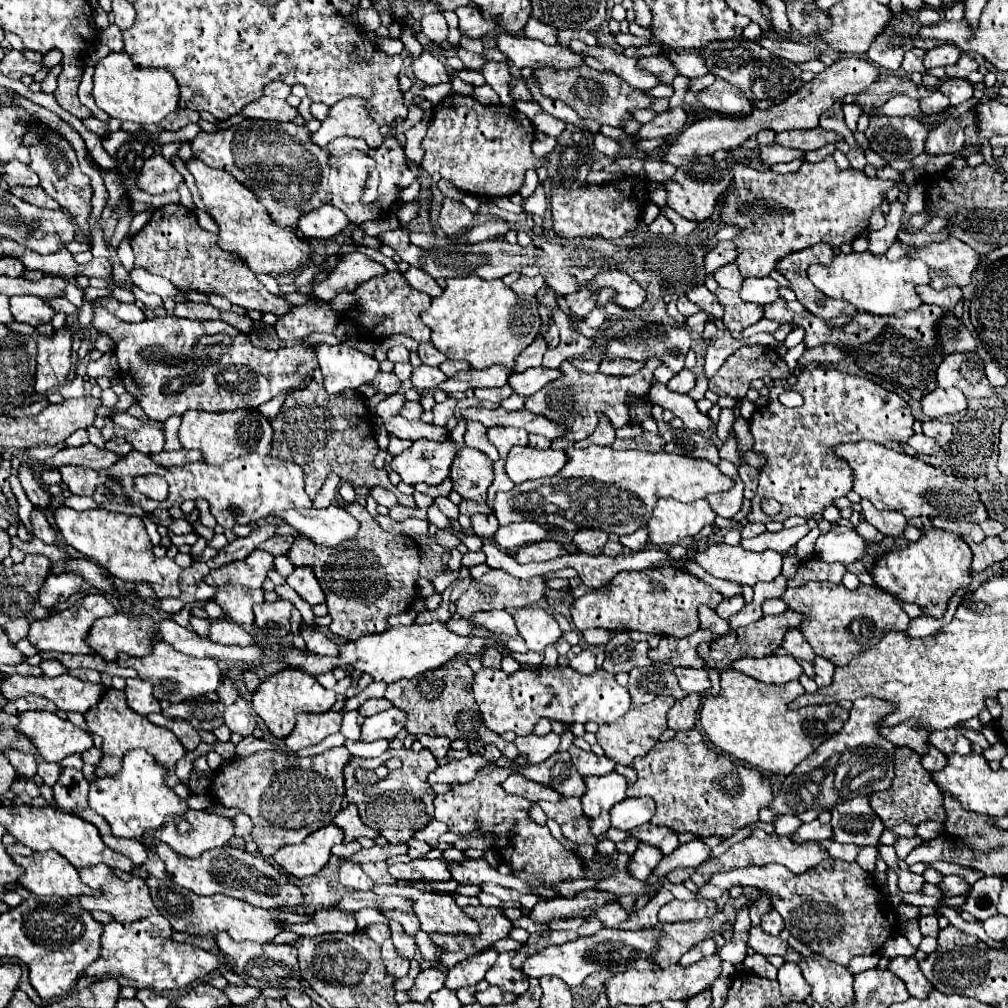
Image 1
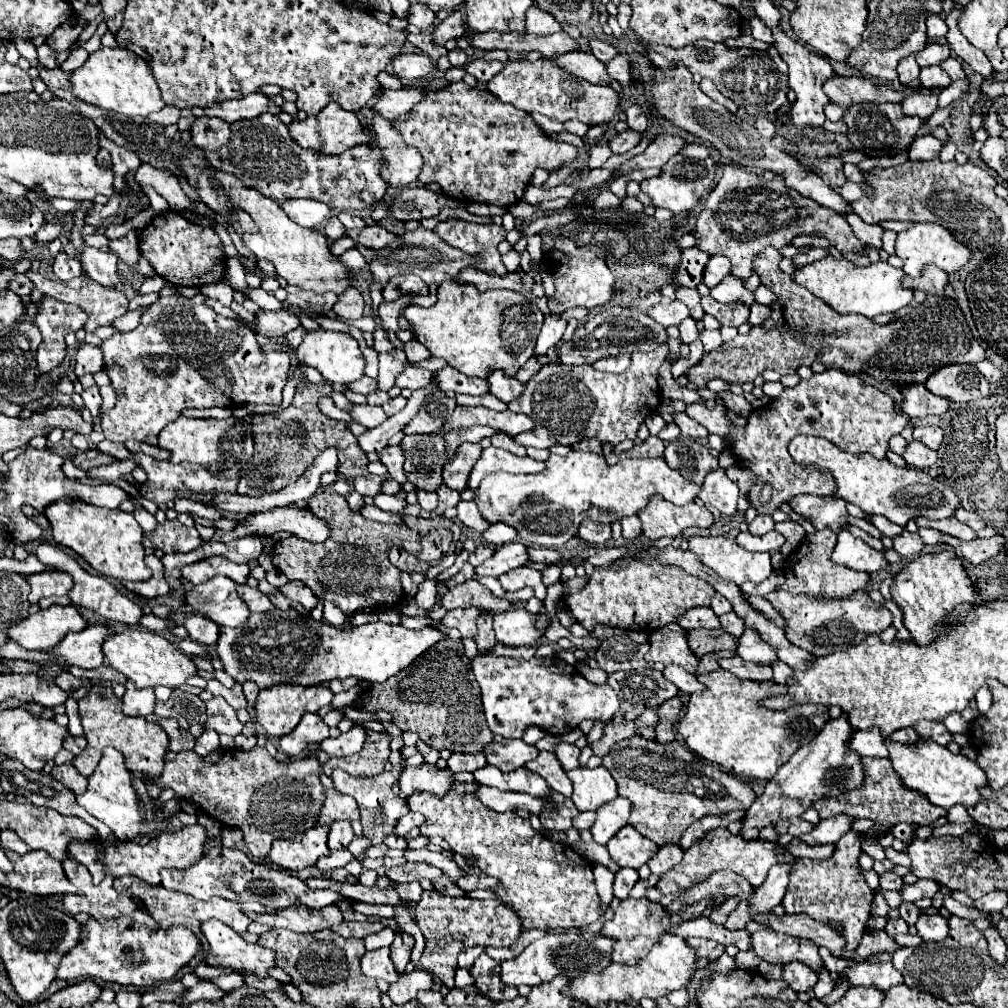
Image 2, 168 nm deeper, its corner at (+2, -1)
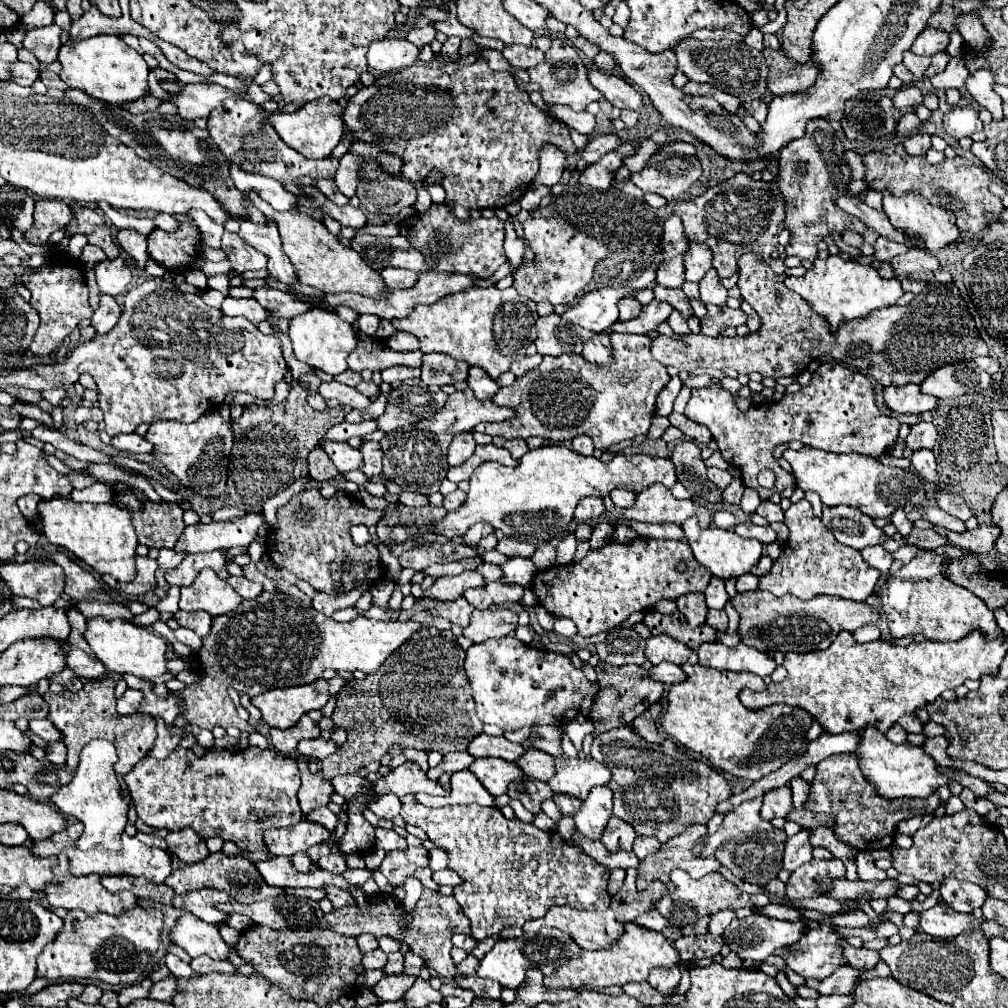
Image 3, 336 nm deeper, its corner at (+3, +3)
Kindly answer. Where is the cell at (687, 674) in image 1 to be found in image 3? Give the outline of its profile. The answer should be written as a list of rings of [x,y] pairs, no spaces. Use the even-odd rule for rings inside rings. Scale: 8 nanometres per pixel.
[[[661,662],[661,664],[653,666],[653,668],[649,670],[649,676],[651,676],[653,680],[657,680],[657,682],[667,684],[667,686],[685,680],[685,672],[681,670],[681,666],[671,664],[671,662]]]

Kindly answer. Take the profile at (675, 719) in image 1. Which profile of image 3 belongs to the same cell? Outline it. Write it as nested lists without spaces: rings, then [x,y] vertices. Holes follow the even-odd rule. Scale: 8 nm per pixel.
[[[637,716],[633,722],[633,732],[637,736],[641,736],[643,740],[651,742],[651,744],[661,744],[663,742],[663,736],[657,732],[657,726],[655,726],[655,720],[651,718],[645,718],[645,716]]]

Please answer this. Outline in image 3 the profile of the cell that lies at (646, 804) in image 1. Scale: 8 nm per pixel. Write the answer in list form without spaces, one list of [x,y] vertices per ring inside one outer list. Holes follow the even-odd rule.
[[[595,786],[593,790],[589,790],[589,796],[581,802],[581,808],[573,814],[575,828],[591,840],[601,838],[601,830],[605,828],[605,822],[613,816],[611,798],[613,792],[607,790],[605,786]]]

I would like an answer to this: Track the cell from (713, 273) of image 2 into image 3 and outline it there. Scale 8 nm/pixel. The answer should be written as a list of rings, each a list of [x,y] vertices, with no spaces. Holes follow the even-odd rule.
[[[689,242],[689,248],[683,254],[685,280],[687,282],[699,282],[705,276],[705,272],[711,268],[709,258],[711,258],[711,254],[709,254],[709,248],[705,244]]]

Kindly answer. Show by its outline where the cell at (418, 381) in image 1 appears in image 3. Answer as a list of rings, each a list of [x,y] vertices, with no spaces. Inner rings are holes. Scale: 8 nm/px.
[[[393,366],[381,372],[383,382],[391,384],[391,382],[403,382],[407,378],[417,378],[419,376],[419,368],[405,368],[405,366]]]

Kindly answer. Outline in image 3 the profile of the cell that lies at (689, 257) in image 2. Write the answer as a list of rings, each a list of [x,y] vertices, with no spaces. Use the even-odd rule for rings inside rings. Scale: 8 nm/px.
[[[671,258],[667,262],[663,262],[657,270],[657,278],[655,282],[659,286],[665,286],[665,288],[681,288],[681,284],[685,282],[685,274],[681,270],[681,258]]]

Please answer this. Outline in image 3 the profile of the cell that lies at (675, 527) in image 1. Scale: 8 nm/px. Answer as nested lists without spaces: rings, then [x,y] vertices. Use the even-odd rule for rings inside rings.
[[[655,484],[643,492],[637,494],[635,504],[625,510],[623,514],[627,520],[637,522],[675,522],[683,524],[687,518],[697,516],[701,528],[711,526],[711,514],[709,510],[699,504],[697,500],[677,500],[671,490],[663,484]]]

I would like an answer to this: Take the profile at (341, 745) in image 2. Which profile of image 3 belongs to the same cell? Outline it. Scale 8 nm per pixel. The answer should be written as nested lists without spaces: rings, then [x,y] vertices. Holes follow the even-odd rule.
[[[315,738],[315,740],[301,740],[297,746],[299,754],[303,754],[305,758],[313,758],[313,760],[325,760],[327,756],[331,756],[337,746],[331,740],[323,740],[323,738]]]

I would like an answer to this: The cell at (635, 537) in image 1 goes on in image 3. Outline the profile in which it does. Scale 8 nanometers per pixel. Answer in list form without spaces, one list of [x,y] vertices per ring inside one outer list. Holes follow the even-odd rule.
[[[615,488],[615,490],[611,490],[611,500],[613,500],[615,506],[619,506],[619,508],[629,508],[629,506],[633,506],[633,502],[635,502],[635,492],[627,492],[627,490]]]

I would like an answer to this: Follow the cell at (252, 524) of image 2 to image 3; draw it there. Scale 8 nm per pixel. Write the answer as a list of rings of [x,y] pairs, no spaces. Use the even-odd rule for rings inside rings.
[[[249,512],[243,518],[233,518],[225,522],[209,522],[187,526],[175,544],[175,552],[197,554],[211,550],[225,550],[233,546],[247,548],[257,538],[257,528],[263,524],[263,514]]]

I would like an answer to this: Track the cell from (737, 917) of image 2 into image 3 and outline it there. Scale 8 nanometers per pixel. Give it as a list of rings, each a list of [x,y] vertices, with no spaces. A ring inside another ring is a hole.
[[[723,910],[723,912],[717,912],[711,916],[709,924],[707,924],[707,930],[711,934],[723,934],[723,930],[729,926],[729,922],[735,918],[735,912],[731,910]]]

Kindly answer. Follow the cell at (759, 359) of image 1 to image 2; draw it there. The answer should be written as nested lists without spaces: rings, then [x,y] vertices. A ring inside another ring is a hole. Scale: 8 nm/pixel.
[[[766,248],[754,260],[754,272],[760,276],[762,284],[770,286],[778,300],[772,304],[774,314],[760,326],[750,330],[748,336],[736,336],[724,342],[710,354],[702,358],[698,366],[688,370],[688,378],[698,386],[706,386],[710,380],[720,378],[728,384],[742,386],[744,382],[754,382],[764,370],[774,370],[778,374],[794,374],[801,366],[812,366],[814,362],[826,364],[826,368],[842,368],[850,372],[868,372],[878,380],[888,380],[894,384],[922,384],[926,378],[948,364],[976,364],[986,358],[984,348],[974,338],[970,326],[964,320],[962,310],[954,300],[954,330],[946,330],[946,316],[932,316],[932,296],[926,296],[920,310],[916,308],[904,320],[896,324],[882,326],[882,344],[872,344],[878,326],[856,314],[840,316],[832,306],[810,294],[804,286],[796,284],[790,274],[780,270],[782,254],[776,248]]]

